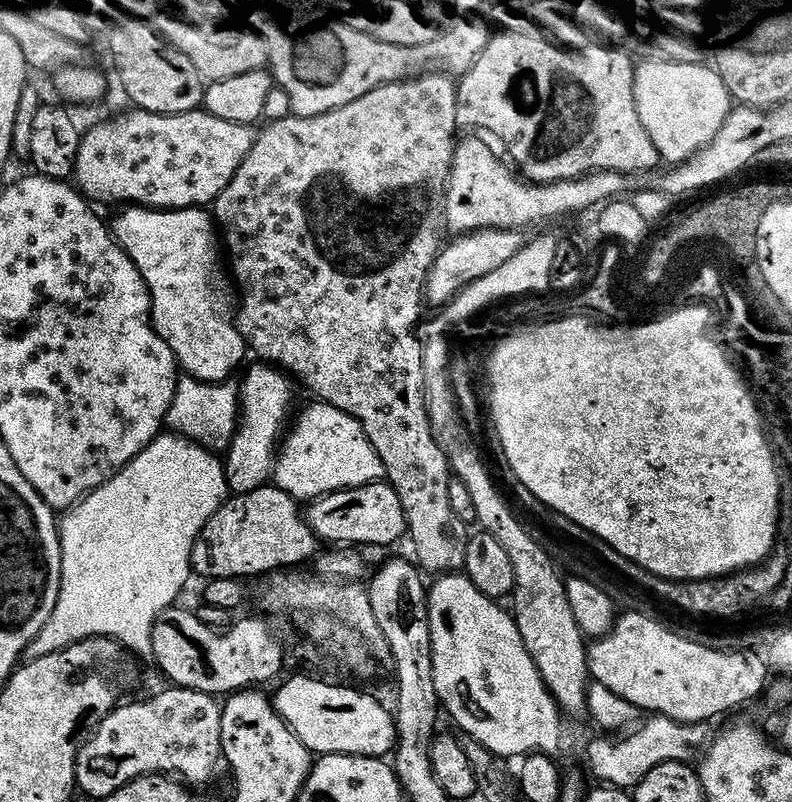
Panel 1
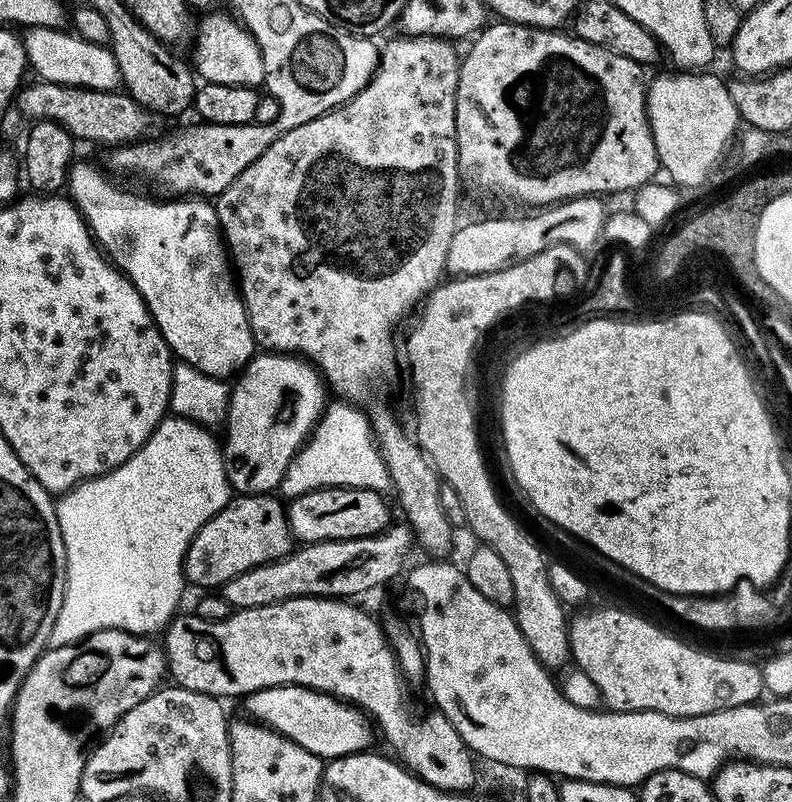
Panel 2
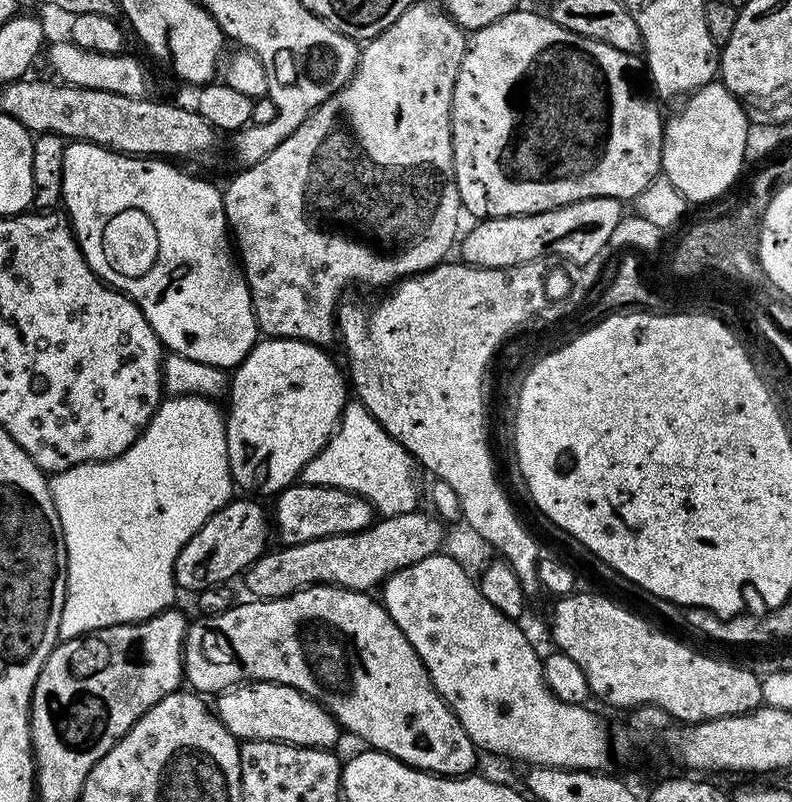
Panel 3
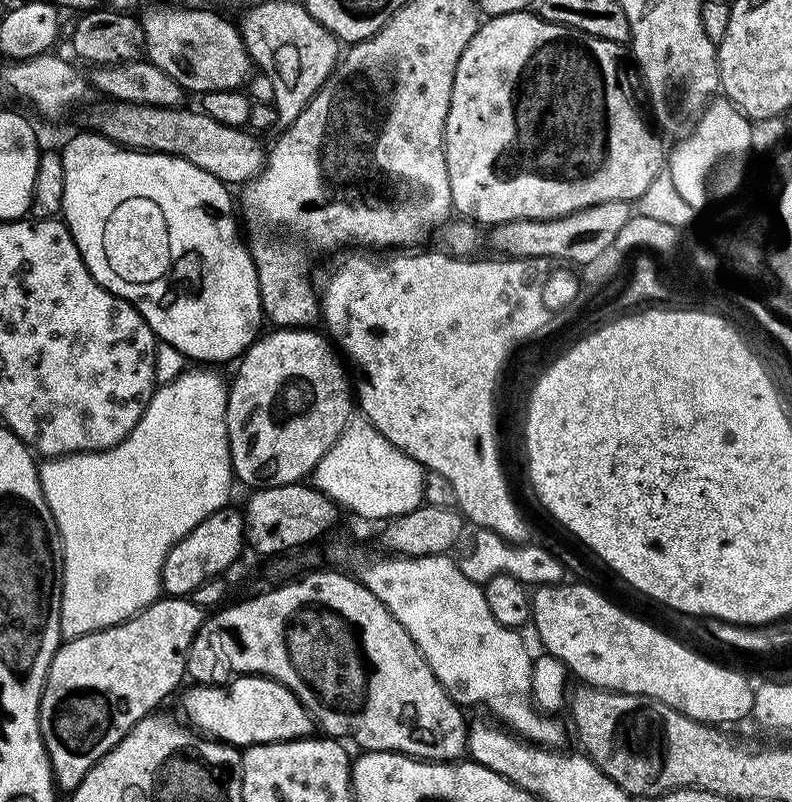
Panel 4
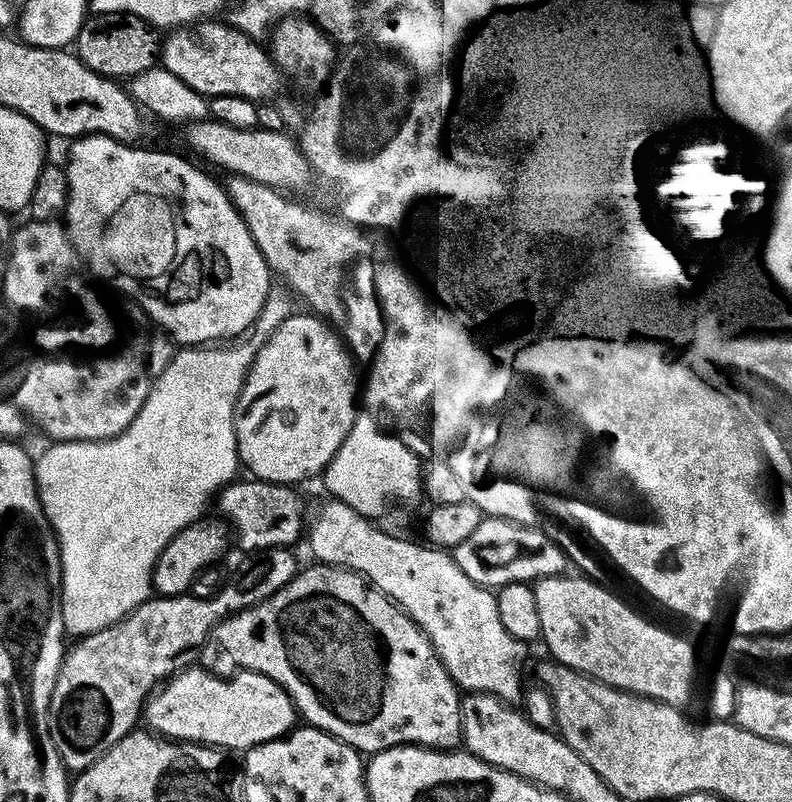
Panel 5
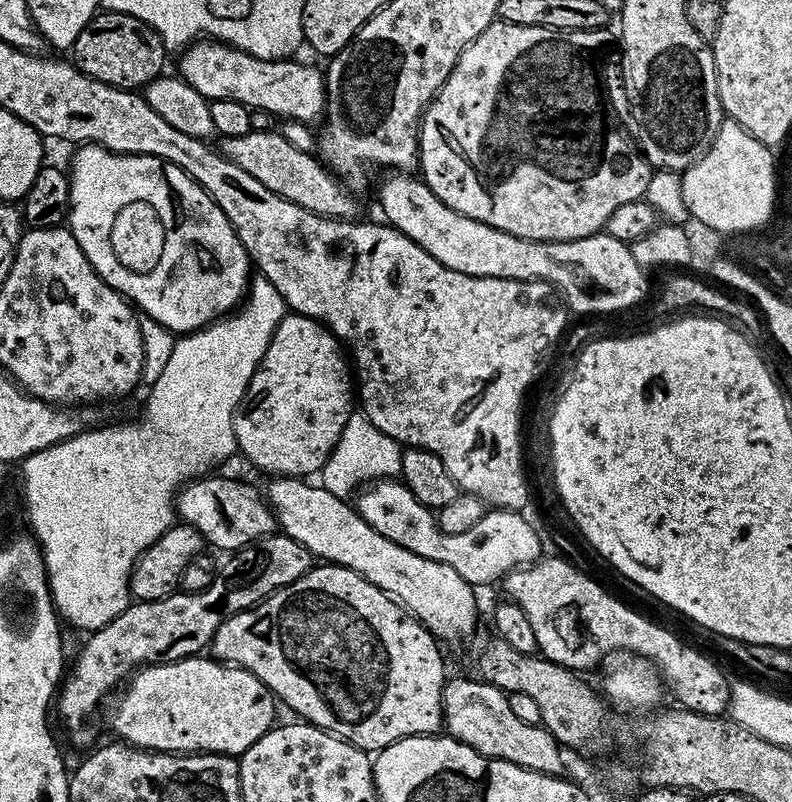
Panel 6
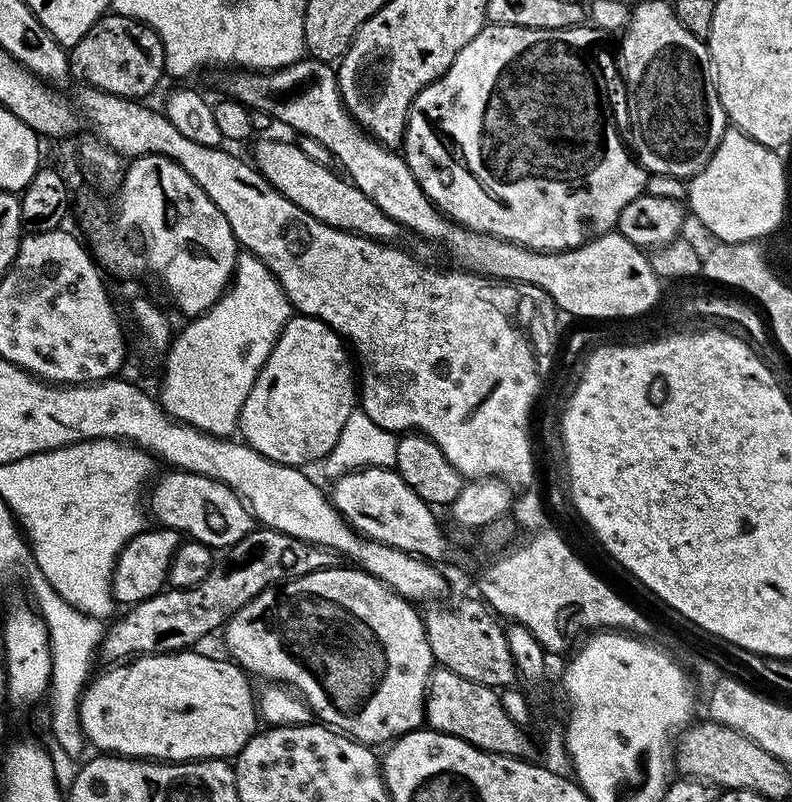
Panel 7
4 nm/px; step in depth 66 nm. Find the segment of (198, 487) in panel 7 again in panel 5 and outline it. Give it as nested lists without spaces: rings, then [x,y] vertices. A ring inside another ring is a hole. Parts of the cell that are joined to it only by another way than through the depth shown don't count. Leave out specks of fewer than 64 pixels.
[[[240,478],[220,489],[218,504],[220,500],[221,514],[219,515],[230,525],[234,544],[241,548],[241,553],[251,554],[262,548],[288,548],[299,536],[301,539],[306,528],[306,512],[304,516],[304,508],[300,505],[299,498],[296,497],[296,491],[295,487],[286,484],[271,484],[255,478]]]

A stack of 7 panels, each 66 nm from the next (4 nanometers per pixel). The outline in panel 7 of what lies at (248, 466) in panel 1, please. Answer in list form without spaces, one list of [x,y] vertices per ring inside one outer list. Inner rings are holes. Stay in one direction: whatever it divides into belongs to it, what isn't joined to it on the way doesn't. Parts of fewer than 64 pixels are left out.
[[[289,316],[240,411],[238,432],[244,435],[243,443],[279,464],[308,466],[304,464],[323,461],[334,450],[346,418],[358,408],[358,376],[347,351],[341,336],[321,320]]]

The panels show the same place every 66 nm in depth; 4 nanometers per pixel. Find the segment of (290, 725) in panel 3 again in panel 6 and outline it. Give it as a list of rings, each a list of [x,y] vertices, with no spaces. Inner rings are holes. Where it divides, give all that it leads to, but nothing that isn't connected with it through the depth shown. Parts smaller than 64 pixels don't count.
[[[203,655],[188,656],[185,660],[177,660],[174,664],[149,664],[137,671],[135,675],[127,681],[123,689],[124,697],[120,700],[120,705],[116,708],[116,713],[112,716],[112,728],[117,732],[119,739],[125,744],[130,744],[134,748],[146,748],[149,752],[170,752],[173,754],[219,754],[222,756],[235,756],[239,758],[262,734],[266,734],[274,726],[272,715],[275,714],[277,705],[274,703],[274,697],[268,691],[268,687],[262,683],[254,674],[250,674],[244,668],[229,666],[224,662],[217,662],[215,659],[207,658],[203,660]]]

